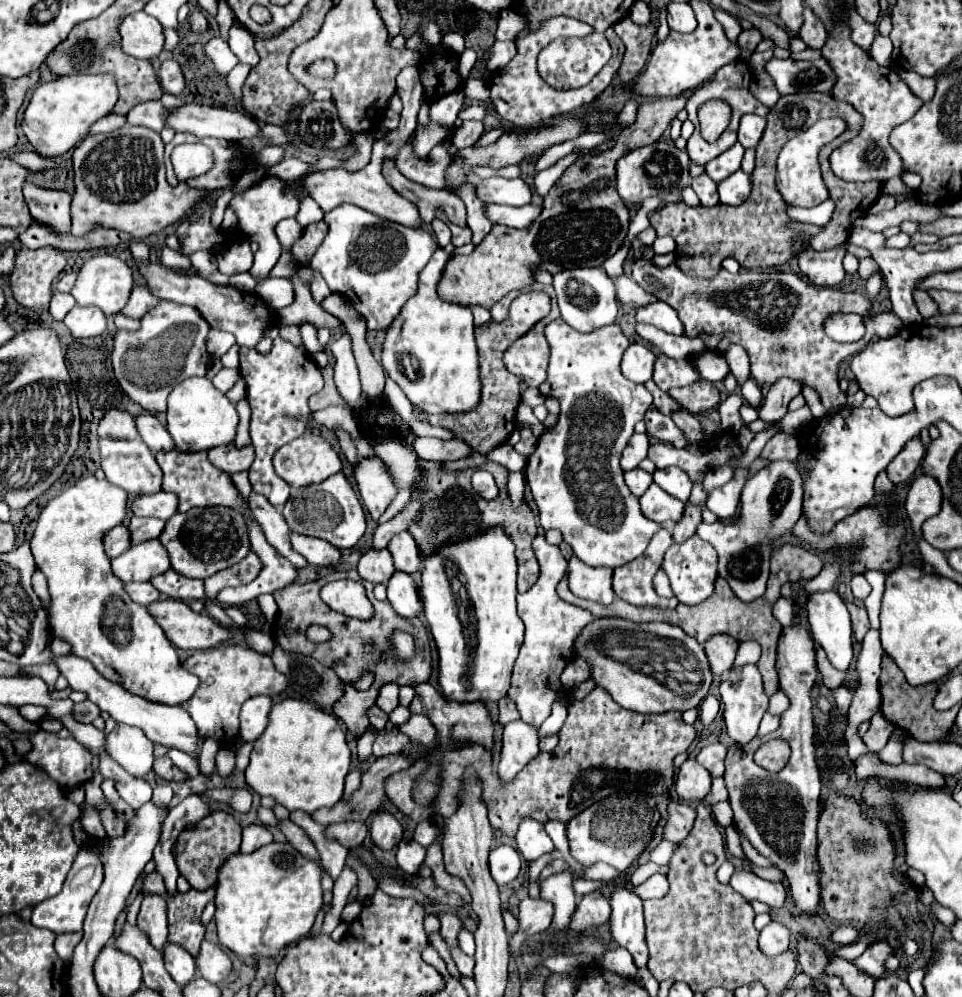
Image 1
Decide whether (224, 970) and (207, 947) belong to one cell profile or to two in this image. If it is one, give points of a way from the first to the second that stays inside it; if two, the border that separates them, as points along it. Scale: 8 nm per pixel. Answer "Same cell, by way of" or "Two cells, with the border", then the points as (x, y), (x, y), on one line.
Same cell, by way of (216, 958)

